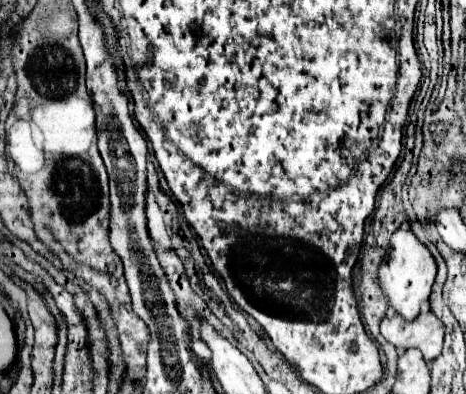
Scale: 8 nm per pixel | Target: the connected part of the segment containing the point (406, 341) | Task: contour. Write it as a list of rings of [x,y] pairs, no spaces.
[[[432,311],[420,313],[414,321],[406,321],[398,313],[384,317],[380,323],[380,333],[398,351],[410,347],[420,349],[426,361],[436,359],[444,343],[444,323]]]

